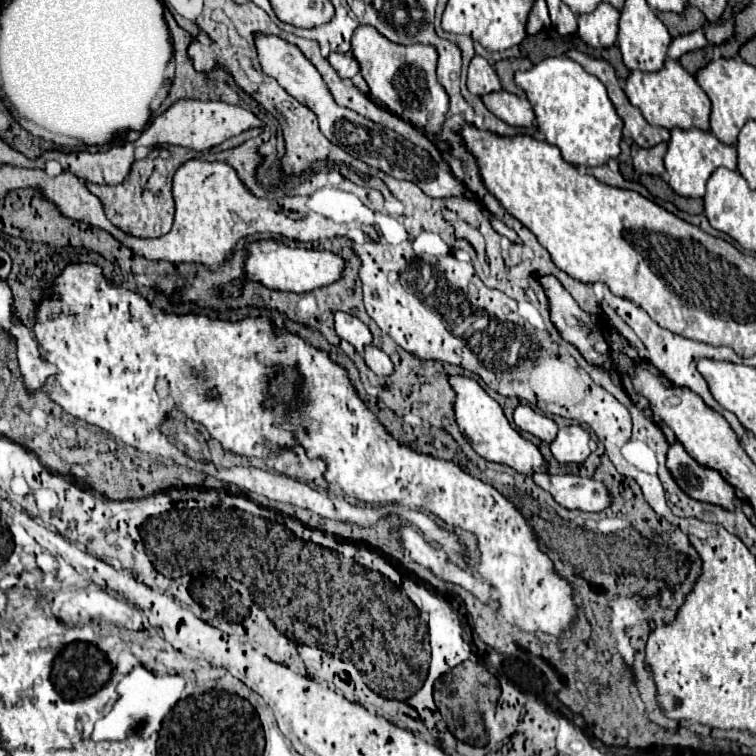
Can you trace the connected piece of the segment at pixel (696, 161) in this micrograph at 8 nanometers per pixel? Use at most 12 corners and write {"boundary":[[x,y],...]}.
{"boundary":[[674,128],[664,156],[676,194],[702,198],[736,148],[712,132]]}

